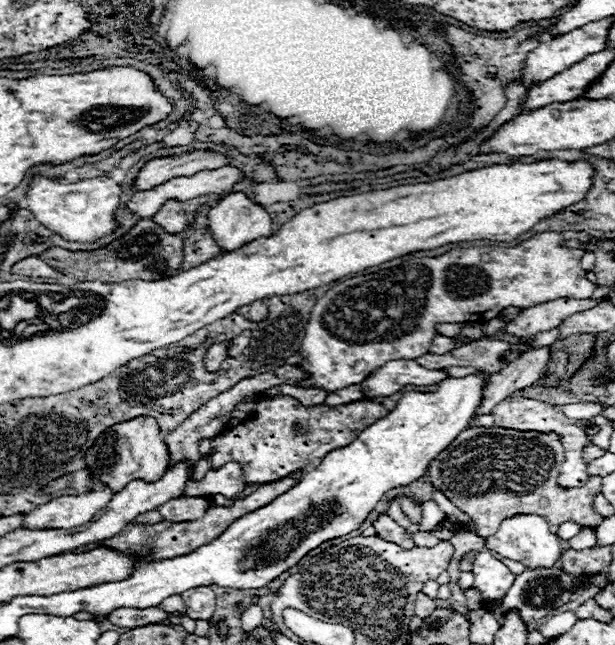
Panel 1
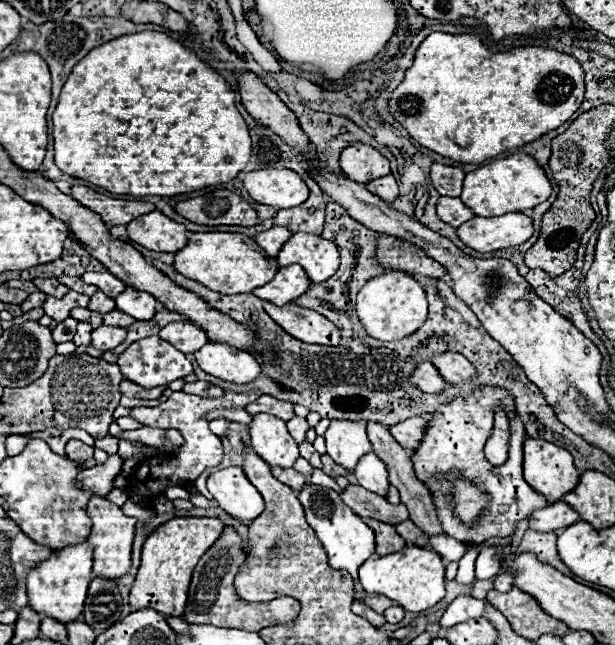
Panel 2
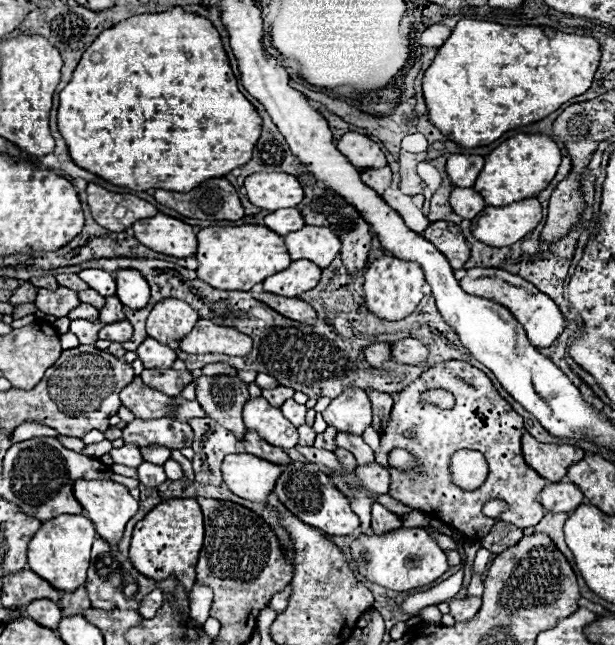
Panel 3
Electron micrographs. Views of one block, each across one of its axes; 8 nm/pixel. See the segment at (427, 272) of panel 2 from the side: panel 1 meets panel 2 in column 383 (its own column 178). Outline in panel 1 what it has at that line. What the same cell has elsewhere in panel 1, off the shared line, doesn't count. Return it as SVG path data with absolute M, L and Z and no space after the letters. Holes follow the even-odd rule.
M138 220L132 230L122 238L98 250L70 252L66 248L48 248L40 256L48 266L56 268L60 274L76 278L80 282L124 282L124 280L162 280L174 276L182 264L182 238L178 234L168 234L154 220Z

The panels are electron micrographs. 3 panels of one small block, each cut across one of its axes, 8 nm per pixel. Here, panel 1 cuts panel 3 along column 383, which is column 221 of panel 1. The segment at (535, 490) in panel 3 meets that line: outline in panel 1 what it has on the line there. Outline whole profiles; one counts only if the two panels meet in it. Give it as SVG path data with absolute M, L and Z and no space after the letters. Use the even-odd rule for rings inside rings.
M260 394L240 404L232 412L224 432L212 438L212 448L216 448L212 454L212 468L220 468L220 464L226 464L228 460L236 460L238 464L244 464L248 484L280 480L312 462L318 462L324 454L348 446L364 428L388 412L390 410L382 404L366 398L342 406L302 406L292 396L266 398Z

